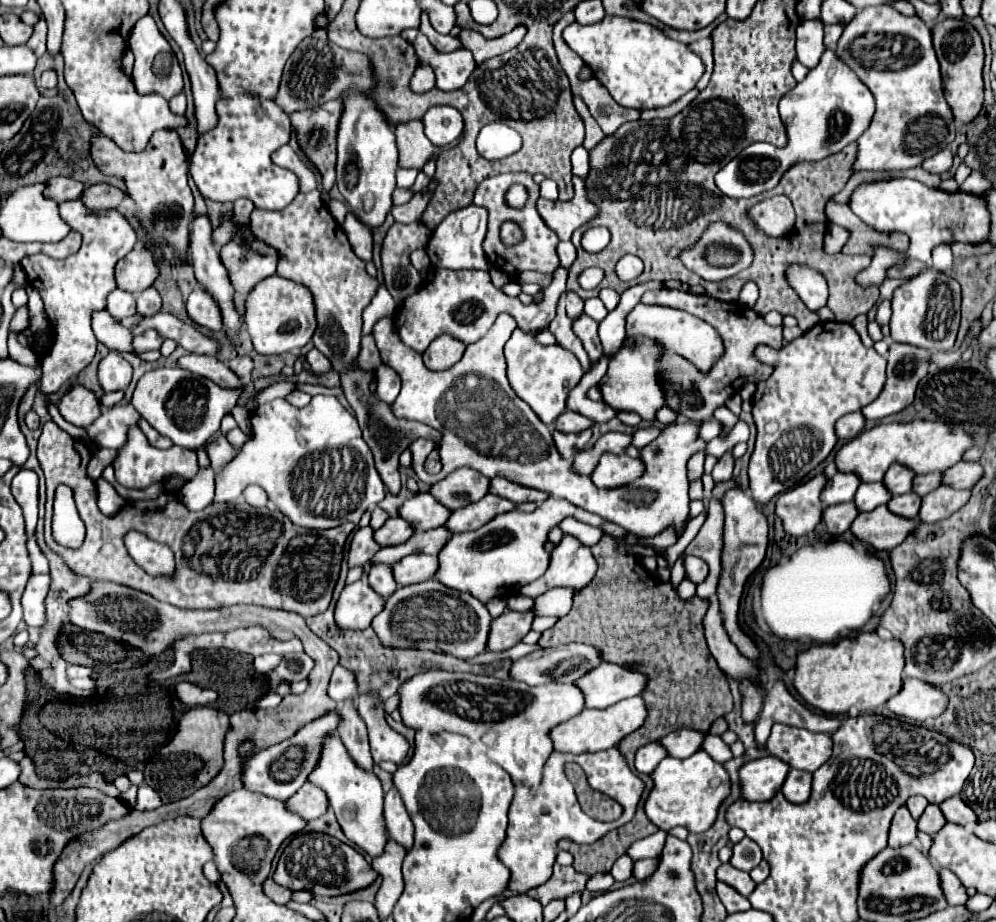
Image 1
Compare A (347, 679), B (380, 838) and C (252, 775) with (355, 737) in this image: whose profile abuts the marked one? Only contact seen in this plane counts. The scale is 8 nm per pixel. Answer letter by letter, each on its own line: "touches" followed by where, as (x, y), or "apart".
A: touches (345, 700)
B: touches (350, 755)
C: touches (338, 720)

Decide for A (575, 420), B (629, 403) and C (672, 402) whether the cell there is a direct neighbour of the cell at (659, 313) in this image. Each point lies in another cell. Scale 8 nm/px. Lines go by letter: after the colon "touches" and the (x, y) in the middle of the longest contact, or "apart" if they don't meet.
A: apart
B: touches (651, 339)
C: touches (703, 321)

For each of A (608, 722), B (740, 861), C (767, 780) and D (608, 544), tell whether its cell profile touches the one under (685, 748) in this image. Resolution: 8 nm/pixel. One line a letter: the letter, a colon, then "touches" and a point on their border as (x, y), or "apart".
A: apart
B: apart
C: apart
D: touches (681, 729)

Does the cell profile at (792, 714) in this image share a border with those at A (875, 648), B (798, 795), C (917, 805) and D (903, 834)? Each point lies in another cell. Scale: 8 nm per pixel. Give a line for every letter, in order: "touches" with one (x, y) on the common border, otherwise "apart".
A: touches (826, 713)
B: apart
C: apart
D: apart

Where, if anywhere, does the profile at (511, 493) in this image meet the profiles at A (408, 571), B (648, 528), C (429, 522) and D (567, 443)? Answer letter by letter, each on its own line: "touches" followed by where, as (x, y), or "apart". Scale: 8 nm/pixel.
A: apart
B: touches (521, 484)
C: apart
D: apart

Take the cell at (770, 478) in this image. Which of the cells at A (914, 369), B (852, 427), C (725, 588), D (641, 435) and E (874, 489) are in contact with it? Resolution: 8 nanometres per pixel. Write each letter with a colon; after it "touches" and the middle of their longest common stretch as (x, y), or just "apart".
A: touches (881, 388)
B: touches (839, 418)
C: touches (752, 498)
D: apart
E: apart

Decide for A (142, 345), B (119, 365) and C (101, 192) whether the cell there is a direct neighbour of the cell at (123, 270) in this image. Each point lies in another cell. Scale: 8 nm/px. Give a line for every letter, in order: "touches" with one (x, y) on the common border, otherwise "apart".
A: apart
B: apart
C: apart

